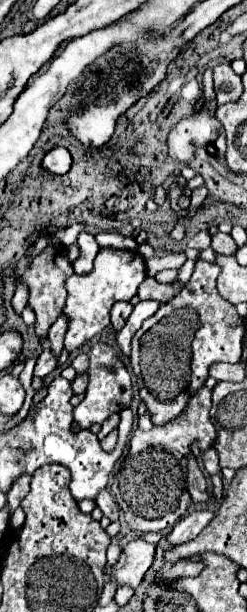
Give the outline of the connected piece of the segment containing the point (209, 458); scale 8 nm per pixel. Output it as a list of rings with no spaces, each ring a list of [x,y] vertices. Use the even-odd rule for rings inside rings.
[[[209,447],[209,449],[203,453],[203,465],[205,465],[205,469],[207,469],[209,475],[221,473],[219,457],[217,457],[217,449],[215,449],[215,447]]]

